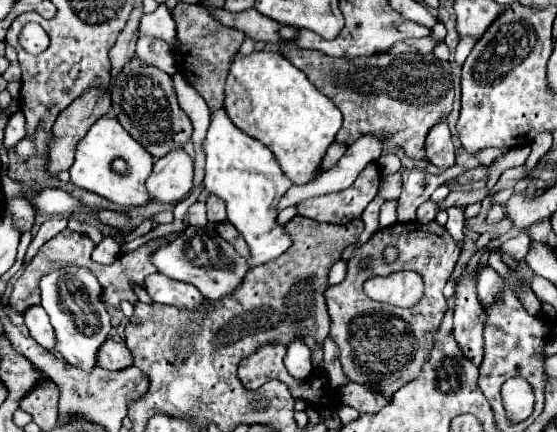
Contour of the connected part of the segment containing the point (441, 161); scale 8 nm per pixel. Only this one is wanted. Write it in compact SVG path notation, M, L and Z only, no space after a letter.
M442 121L432 127L426 139L426 157L436 167L452 167L454 165L454 145L450 139L450 129Z

